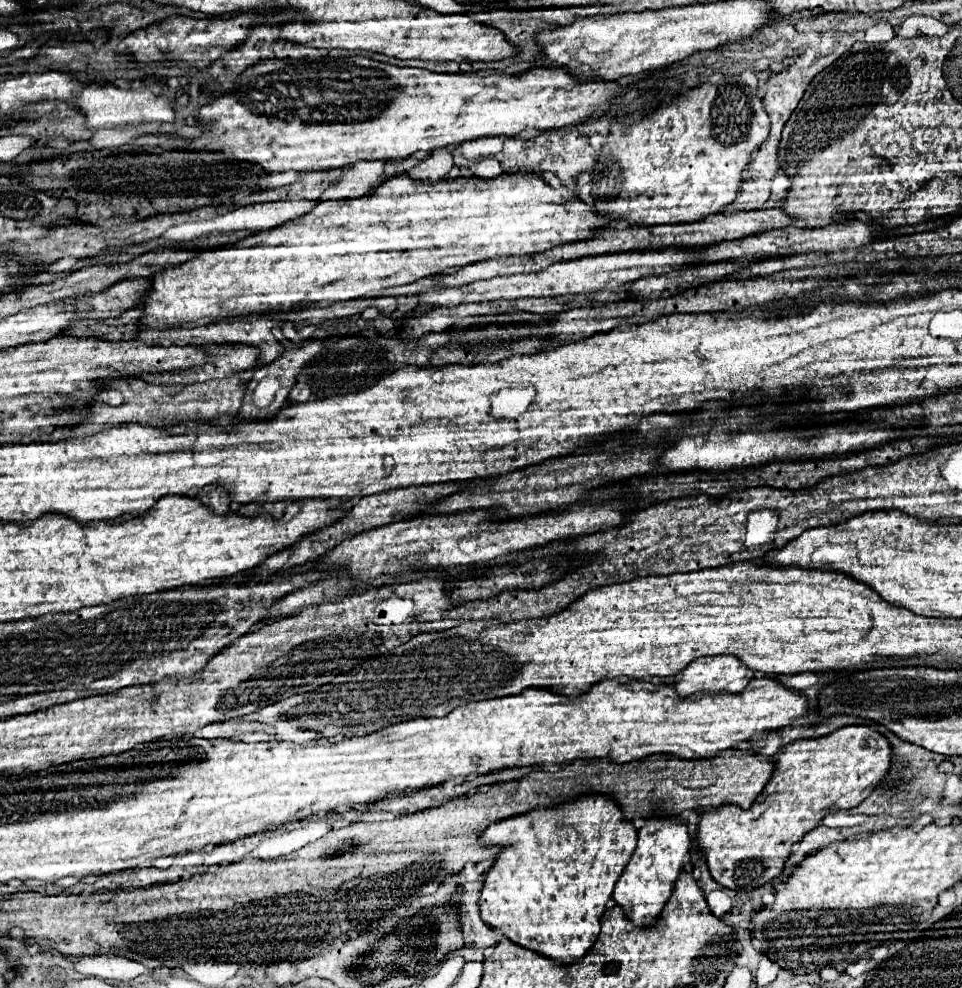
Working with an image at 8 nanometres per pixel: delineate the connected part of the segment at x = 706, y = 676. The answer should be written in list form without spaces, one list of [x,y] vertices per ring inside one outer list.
[[[732,654],[706,656],[690,662],[676,682],[676,692],[680,696],[690,696],[696,692],[742,692],[754,678],[754,670],[740,664],[740,658]]]

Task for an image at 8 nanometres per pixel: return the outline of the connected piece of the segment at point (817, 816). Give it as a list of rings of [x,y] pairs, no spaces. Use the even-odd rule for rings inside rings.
[[[844,726],[824,738],[782,746],[772,756],[772,780],[750,810],[724,804],[702,812],[698,850],[704,854],[712,878],[730,890],[754,890],[770,882],[782,872],[792,844],[818,826],[826,814],[854,808],[870,796],[888,774],[890,760],[890,744],[868,726]]]

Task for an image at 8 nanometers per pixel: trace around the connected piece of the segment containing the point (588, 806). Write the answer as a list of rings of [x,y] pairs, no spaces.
[[[584,796],[572,804],[534,810],[524,816],[496,822],[484,830],[480,840],[488,846],[502,848],[480,892],[482,920],[500,930],[514,944],[552,958],[560,966],[574,964],[596,942],[600,916],[612,898],[616,880],[622,876],[632,852],[636,850],[636,830],[632,822],[626,822],[614,800],[604,796]]]

